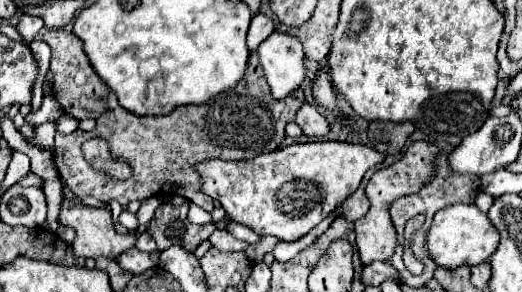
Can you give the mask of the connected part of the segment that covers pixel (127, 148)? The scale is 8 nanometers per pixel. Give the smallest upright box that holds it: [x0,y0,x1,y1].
[53,53,303,211]

